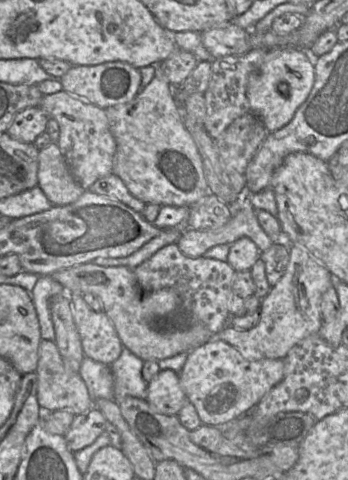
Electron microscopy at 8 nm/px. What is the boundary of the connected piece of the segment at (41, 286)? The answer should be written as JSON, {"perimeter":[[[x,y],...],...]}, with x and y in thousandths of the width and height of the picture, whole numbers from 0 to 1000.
{"perimeter":[[[115,575],[89,610],[106,650],[118,706],[155,710],[158,688],[141,642],[141,623],[184,608],[184,596],[147,575]]]}

